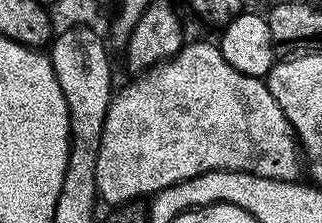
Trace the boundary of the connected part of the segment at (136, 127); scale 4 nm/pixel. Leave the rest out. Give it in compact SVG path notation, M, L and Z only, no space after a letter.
M184 43L171 60L136 75L132 84L111 97L97 153L96 190L107 206L122 206L154 197L204 172L248 172L270 180L295 182L304 175L305 161L295 131L260 77L241 74L221 54L218 43Z

